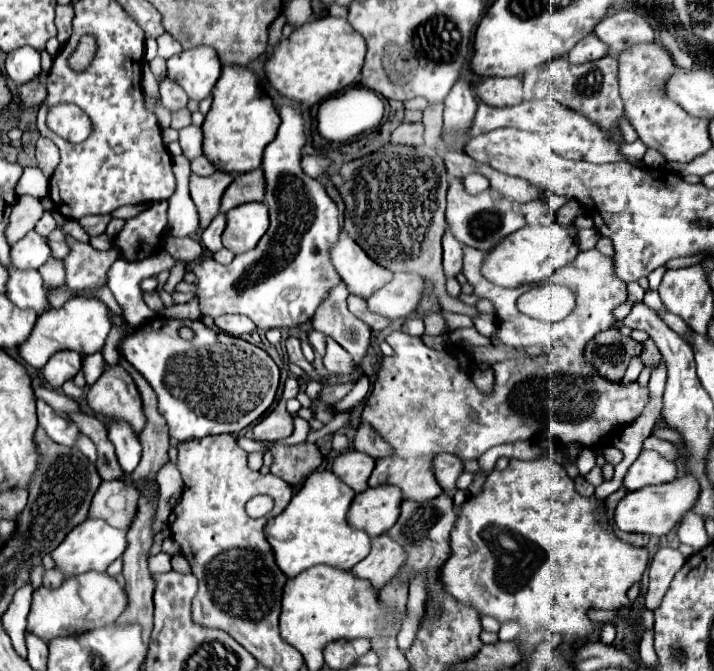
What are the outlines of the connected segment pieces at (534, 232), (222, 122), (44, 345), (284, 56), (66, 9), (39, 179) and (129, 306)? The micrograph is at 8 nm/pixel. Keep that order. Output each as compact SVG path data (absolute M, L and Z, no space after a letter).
M562 224L546 226L524 226L518 232L512 232L488 254L484 262L484 276L502 288L516 288L522 284L534 284L548 280L556 270L570 264L580 254L576 244L574 228L564 228Z
M224 66L222 76L212 92L214 102L206 120L202 124L204 132L204 154L208 160L224 172L244 174L256 170L262 164L262 152L268 142L276 138L276 130L280 126L280 116L268 96L264 96L258 74L250 68L240 66Z
M76 296L70 298L62 308L50 308L38 316L36 326L26 342L20 344L20 356L34 368L42 368L48 358L58 350L76 350L80 354L100 352L106 336L112 328L112 314L108 306L98 298Z
M328 14L324 18L306 22L304 26L296 28L290 38L284 38L274 50L272 58L266 62L264 70L270 84L288 100L316 104L358 82L366 50L364 36L360 36L346 18Z
M58 6L56 8L56 28L58 28L58 42L64 44L70 34L72 34L72 20L74 20L74 10L72 6Z
M26 166L22 178L16 184L16 194L32 194L36 198L46 198L49 195L49 179L42 174L38 166Z
M160 250L154 256L148 256L144 260L128 262L124 258L118 258L110 270L108 270L108 288L112 290L114 298L124 310L124 320L130 322L134 328L138 328L142 322L156 316L146 304L144 304L143 293L138 290L140 280L148 276L158 276L162 270L170 270L174 266L174 258Z

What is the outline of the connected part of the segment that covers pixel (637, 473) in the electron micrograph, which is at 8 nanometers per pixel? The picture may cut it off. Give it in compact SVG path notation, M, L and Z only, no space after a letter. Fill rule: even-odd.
M642 450L640 456L634 460L634 464L626 472L624 488L628 492L634 492L650 484L664 484L674 480L676 474L678 474L678 468L674 462L666 460L658 452Z

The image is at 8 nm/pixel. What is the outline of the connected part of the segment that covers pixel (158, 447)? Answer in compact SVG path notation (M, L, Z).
M120 360L120 366L124 366L130 376L136 380L136 386L140 390L140 396L144 400L144 414L148 418L146 428L140 434L140 444L142 444L142 460L136 468L136 472L132 472L132 482L134 484L142 484L142 482L156 482L158 470L168 462L168 426L166 420L158 414L156 410L156 396L150 388L150 384L130 366L124 364L124 360Z

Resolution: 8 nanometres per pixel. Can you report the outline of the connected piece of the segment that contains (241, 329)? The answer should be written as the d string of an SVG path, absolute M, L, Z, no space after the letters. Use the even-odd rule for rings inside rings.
M226 314L226 316L218 316L214 320L214 324L230 334L230 336L244 336L244 334L250 334L252 330L256 330L256 326L252 324L252 320L248 320L248 316L238 316L238 314Z

